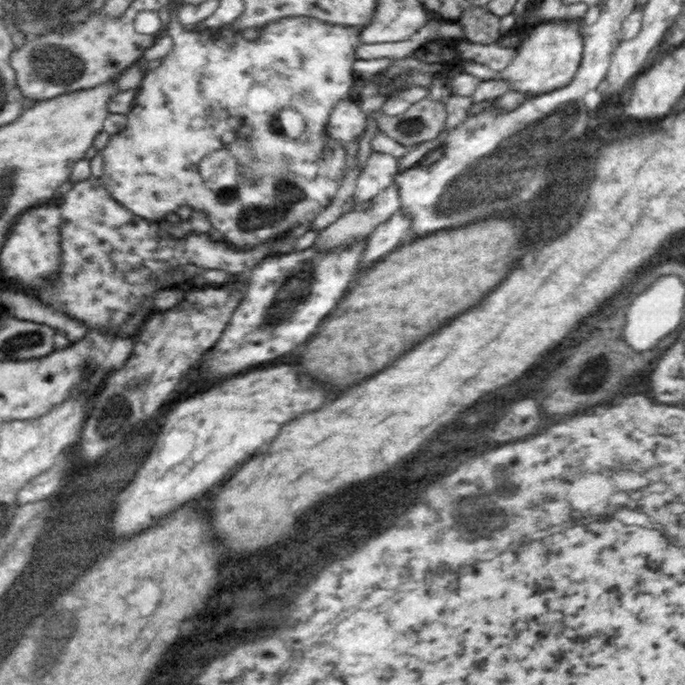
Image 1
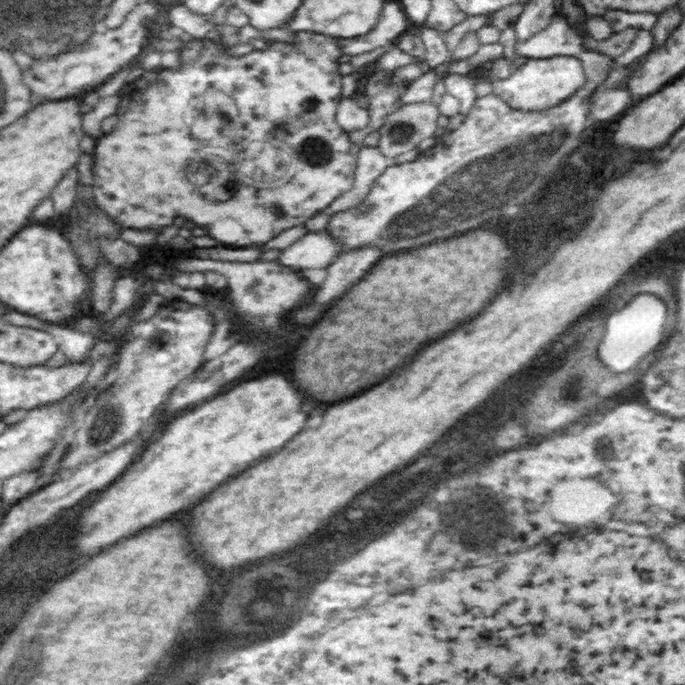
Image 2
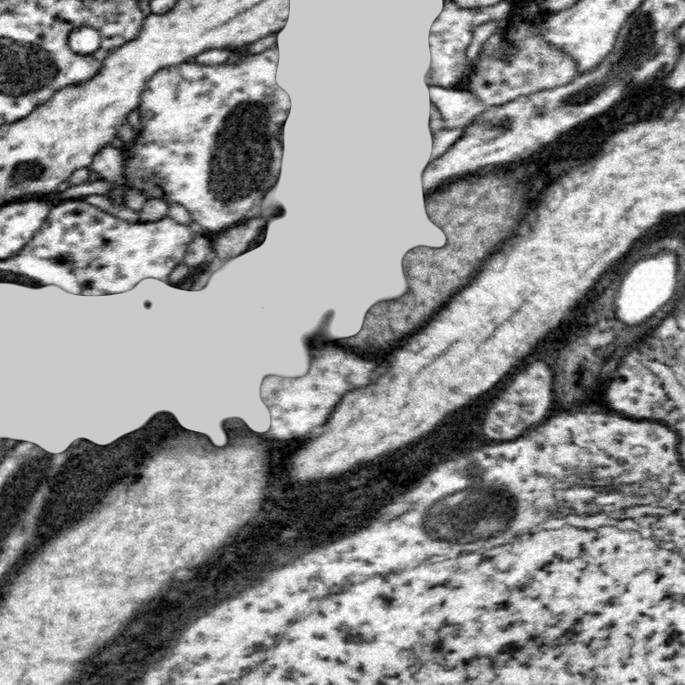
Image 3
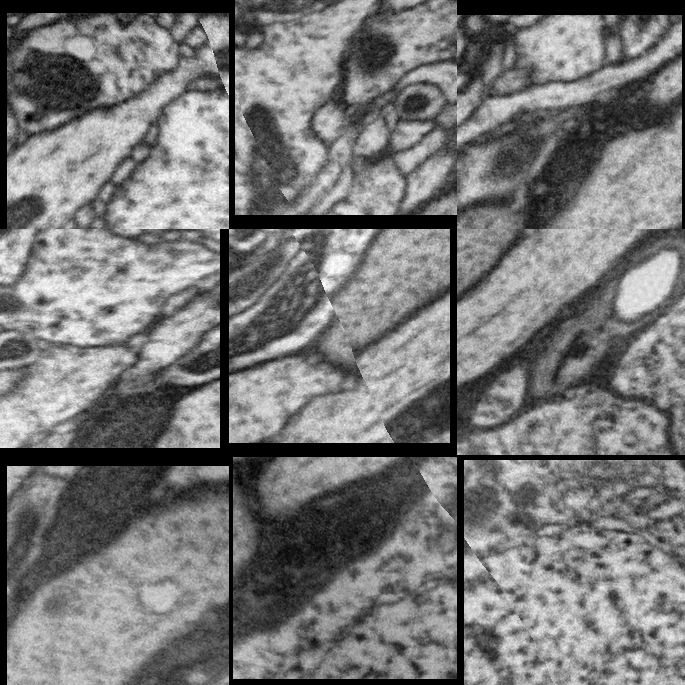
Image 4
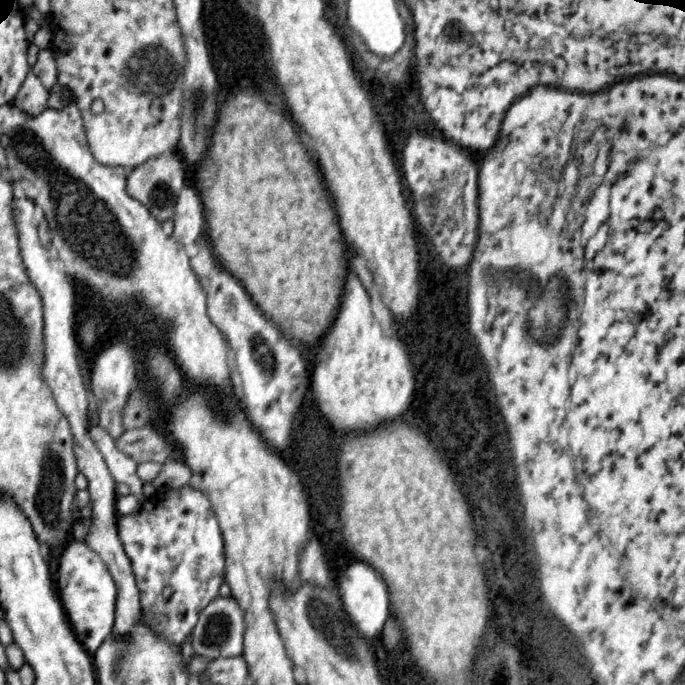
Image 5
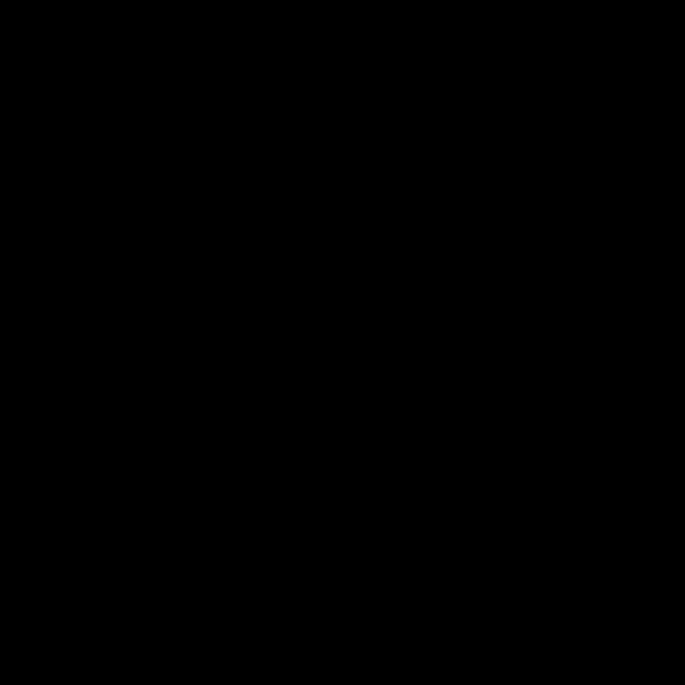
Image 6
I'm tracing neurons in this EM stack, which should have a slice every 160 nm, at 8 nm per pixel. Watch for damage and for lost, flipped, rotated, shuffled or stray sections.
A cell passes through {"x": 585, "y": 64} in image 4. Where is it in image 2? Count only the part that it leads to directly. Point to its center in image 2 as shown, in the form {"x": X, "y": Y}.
{"x": 541, "y": 83}

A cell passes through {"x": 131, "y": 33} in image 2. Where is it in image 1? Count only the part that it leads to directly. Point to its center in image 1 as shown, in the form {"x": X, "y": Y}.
{"x": 82, "y": 58}

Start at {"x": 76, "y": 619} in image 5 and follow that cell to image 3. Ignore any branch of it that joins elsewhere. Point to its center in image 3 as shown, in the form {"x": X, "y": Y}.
{"x": 1, "y": 237}

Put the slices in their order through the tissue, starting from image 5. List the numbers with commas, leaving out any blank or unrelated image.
5, 3, 4, 1, 2

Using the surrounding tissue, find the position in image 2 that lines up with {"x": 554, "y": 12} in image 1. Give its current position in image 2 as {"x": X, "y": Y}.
{"x": 554, "y": 22}

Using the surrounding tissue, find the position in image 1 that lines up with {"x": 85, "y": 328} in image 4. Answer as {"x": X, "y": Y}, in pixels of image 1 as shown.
{"x": 103, "y": 313}

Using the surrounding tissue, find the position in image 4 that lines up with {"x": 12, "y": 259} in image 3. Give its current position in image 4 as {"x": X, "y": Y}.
{"x": 7, "y": 270}

